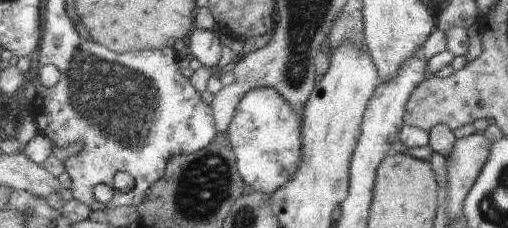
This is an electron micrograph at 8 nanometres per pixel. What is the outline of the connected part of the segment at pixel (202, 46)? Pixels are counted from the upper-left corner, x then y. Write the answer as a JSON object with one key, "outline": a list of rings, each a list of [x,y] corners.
{"outline":[[[195,29],[194,36],[187,40],[187,51],[209,68],[220,64],[224,44],[215,30]]]}

